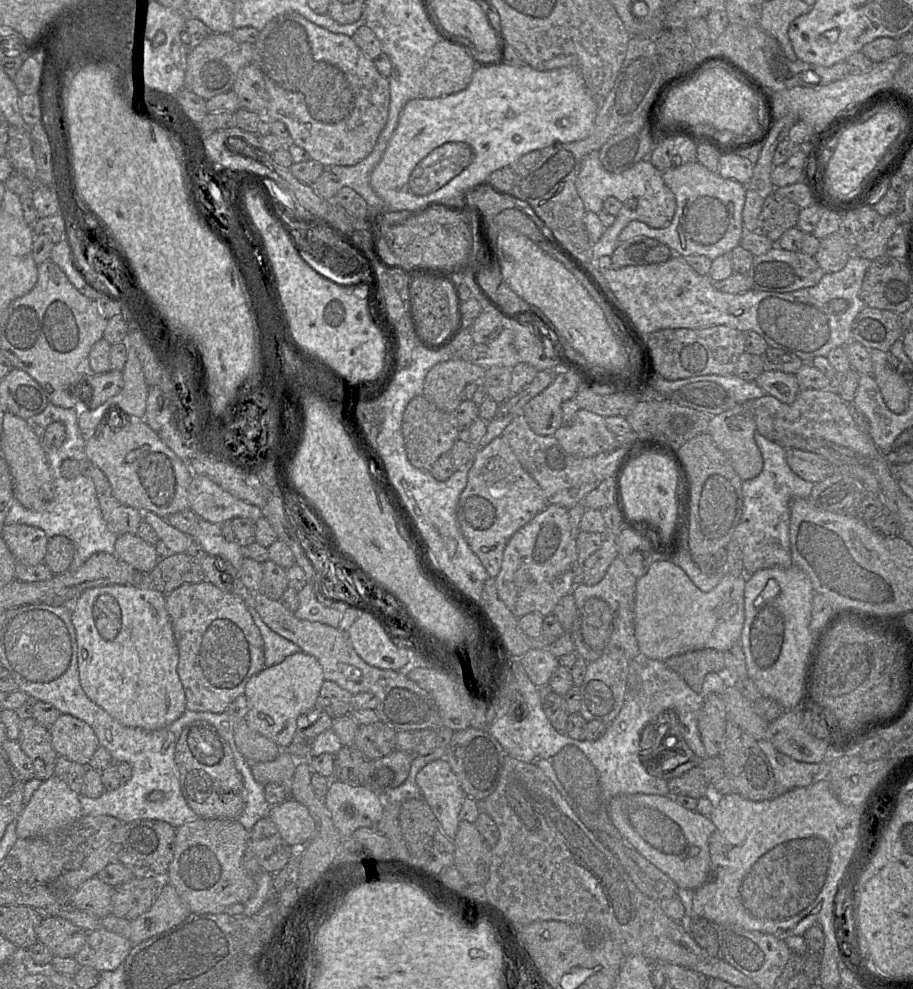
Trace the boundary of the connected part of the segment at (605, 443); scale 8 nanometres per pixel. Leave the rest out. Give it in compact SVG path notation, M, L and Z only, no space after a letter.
M579 409L570 426L561 426L555 433L561 447L577 458L589 458L608 450L616 437L611 433L604 417Z

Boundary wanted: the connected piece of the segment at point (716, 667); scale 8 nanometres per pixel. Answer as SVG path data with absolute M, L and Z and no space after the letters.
M715 649L689 651L672 656L665 663L671 670L679 674L695 692L701 691L703 680L708 673L724 674L725 671L724 652Z

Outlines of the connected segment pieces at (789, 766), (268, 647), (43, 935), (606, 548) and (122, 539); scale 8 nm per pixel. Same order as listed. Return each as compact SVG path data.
M767 739L759 740L757 743L772 767L776 795L797 787L809 786L821 777L821 763L796 761L776 750Z
M248 607L248 610L254 623L259 628L264 642L264 663L266 668L279 664L286 657L301 651L297 645L272 631L263 622L255 608Z
M44 915L37 929L37 940L53 956L74 957L85 944L87 933L64 918Z
M604 534L601 547L584 562L583 583L589 586L599 583L617 556L616 536Z
M122 534L115 542L115 555L141 574L149 574L158 562L154 545L137 534Z

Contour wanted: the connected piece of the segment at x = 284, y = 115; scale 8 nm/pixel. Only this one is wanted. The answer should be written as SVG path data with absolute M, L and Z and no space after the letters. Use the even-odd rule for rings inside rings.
M287 11L273 18L260 31L258 39L253 44L252 63L262 74L268 92L268 106L263 117L282 121L289 130L291 141L305 149L312 159L319 161L325 167L334 165L350 166L359 163L372 152L388 119L390 104L389 79L377 70L374 61L358 47L352 37L330 32L310 22L297 12Z

